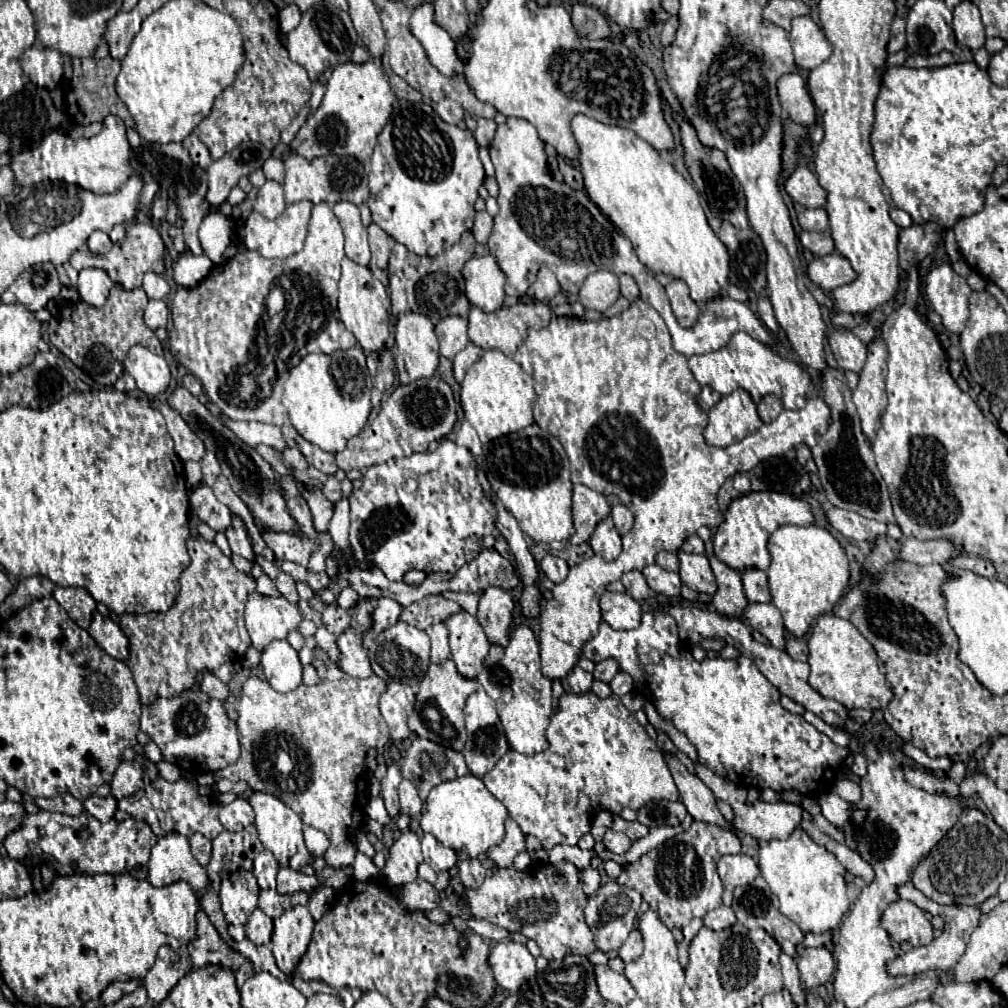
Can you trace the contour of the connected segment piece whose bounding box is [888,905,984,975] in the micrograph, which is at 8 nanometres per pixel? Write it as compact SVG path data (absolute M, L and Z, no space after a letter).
M968 905L940 907L938 915L942 915L942 919L944 919L942 935L936 937L930 945L910 949L908 953L902 953L894 961L890 961L888 963L890 975L916 975L916 973L924 973L924 971L948 971L948 967L954 967L956 959L960 959L960 955L964 955L972 931L980 925L980 921L984 917L978 907L968 907Z

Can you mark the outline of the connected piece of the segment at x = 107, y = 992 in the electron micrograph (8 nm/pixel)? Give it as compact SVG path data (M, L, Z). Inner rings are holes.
M130 979L130 981L114 981L114 983L110 983L110 985L104 989L104 993L102 993L102 997L100 997L100 999L102 999L102 1005L112 1005L112 1003L116 1003L120 997L136 991L138 987L140 987L140 981L136 981L136 979Z

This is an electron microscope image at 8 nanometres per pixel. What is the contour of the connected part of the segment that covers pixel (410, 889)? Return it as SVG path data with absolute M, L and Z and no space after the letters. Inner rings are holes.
M424 879L402 885L402 899L406 911L430 911L440 907L440 893Z

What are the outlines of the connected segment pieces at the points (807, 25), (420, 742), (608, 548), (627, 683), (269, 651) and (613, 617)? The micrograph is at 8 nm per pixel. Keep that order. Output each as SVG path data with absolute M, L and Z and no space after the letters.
M810 17L792 19L790 43L794 51L794 63L806 71L816 69L832 55L832 47L822 29Z
M416 737L412 747L406 751L406 767L402 759L402 773L408 781L412 781L424 801L428 791L444 781L458 779L468 775L468 767L464 763L464 755L452 751L450 747L440 747L428 739Z
M610 517L596 525L594 535L590 537L590 547L604 561L612 561L612 559L616 559L620 555L622 541L620 541L620 535L618 535L618 531L616 531Z
M620 671L620 673L610 681L610 687L612 687L612 693L614 693L616 697L622 697L622 695L626 695L626 693L630 693L630 691L634 689L634 679L632 679L628 673Z
M272 641L262 651L260 665L274 691L288 693L302 683L302 663L288 641Z
M604 593L600 597L602 621L612 629L636 629L640 625L642 609L628 593Z

